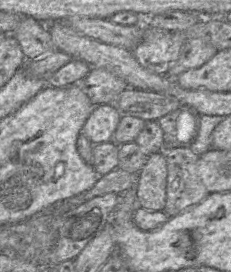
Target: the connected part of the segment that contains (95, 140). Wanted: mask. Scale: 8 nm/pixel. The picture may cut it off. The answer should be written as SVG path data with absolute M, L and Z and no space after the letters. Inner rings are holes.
M113 104L95 106L81 132L83 132L94 145L112 141L113 134L121 117L122 114Z

